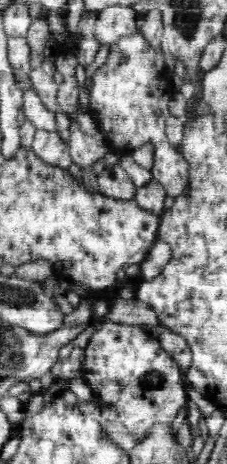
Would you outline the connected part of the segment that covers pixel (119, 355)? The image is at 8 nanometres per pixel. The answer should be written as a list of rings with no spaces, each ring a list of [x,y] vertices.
[[[104,324],[85,347],[83,371],[97,397],[118,408],[118,421],[137,442],[148,438],[158,426],[170,428],[178,413],[188,405],[186,381],[180,378],[177,361],[142,327]]]

